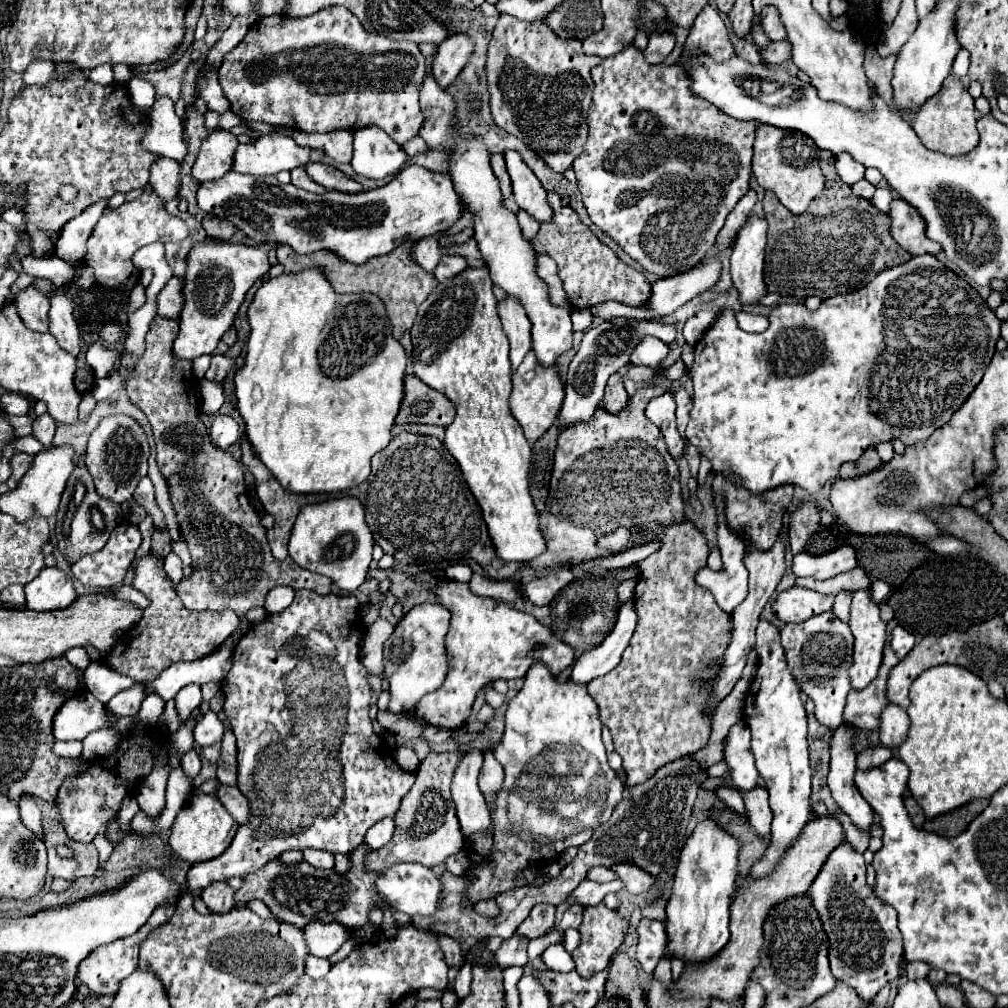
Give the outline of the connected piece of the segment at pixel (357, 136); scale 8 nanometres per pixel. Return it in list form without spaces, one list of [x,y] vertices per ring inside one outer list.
[[[370,126],[354,132],[354,158],[350,164],[356,174],[382,180],[398,174],[406,162],[408,154],[384,130]]]

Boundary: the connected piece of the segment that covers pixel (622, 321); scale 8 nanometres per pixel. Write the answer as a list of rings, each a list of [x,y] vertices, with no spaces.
[[[616,318],[616,320],[600,322],[600,324],[596,324],[596,326],[592,326],[584,332],[582,344],[580,344],[574,360],[568,366],[566,396],[564,396],[562,410],[558,414],[562,428],[572,424],[572,422],[592,418],[594,410],[600,406],[606,380],[630,362],[630,354],[634,352],[634,348],[638,346],[638,342],[642,342],[642,338],[646,334],[652,334],[666,344],[672,344],[676,340],[676,326],[674,324],[664,324],[664,322],[658,322],[658,320]]]

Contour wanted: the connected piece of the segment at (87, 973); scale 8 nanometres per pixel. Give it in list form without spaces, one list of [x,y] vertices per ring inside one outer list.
[[[176,900],[174,902],[166,902],[166,906],[158,906],[158,910],[154,910],[154,914],[148,918],[148,922],[136,934],[132,934],[128,938],[120,938],[118,942],[110,942],[106,946],[100,946],[98,950],[90,952],[90,956],[78,968],[80,982],[84,986],[88,986],[92,994],[98,994],[98,996],[114,996],[118,992],[120,982],[126,976],[130,976],[134,972],[134,968],[138,966],[138,950],[140,950],[142,942],[146,940],[146,934],[150,934],[150,930],[156,930],[158,926],[162,926],[162,922],[166,922],[172,916],[174,910],[176,910]]]

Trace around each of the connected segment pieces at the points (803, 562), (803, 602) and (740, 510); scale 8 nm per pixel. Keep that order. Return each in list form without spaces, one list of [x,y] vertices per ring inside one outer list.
[[[838,546],[838,550],[830,550],[830,554],[820,556],[798,554],[794,556],[792,564],[796,576],[812,576],[816,580],[834,578],[854,568],[856,568],[856,552],[852,546]]]
[[[792,586],[790,590],[778,594],[776,602],[772,604],[772,610],[784,622],[802,622],[808,620],[810,616],[830,612],[832,604],[834,604],[832,594],[826,596],[808,588]]]
[[[716,474],[712,480],[712,490],[716,494],[722,492],[724,504],[726,504],[726,510],[724,510],[726,522],[734,534],[738,534],[744,542],[752,544],[756,550],[772,548],[772,544],[776,542],[776,536],[780,532],[780,526],[782,526],[782,514],[788,510],[788,506],[792,502],[794,486],[780,486],[780,488],[768,490],[766,494],[756,496],[744,488],[738,488],[738,486],[726,482],[720,474]]]

